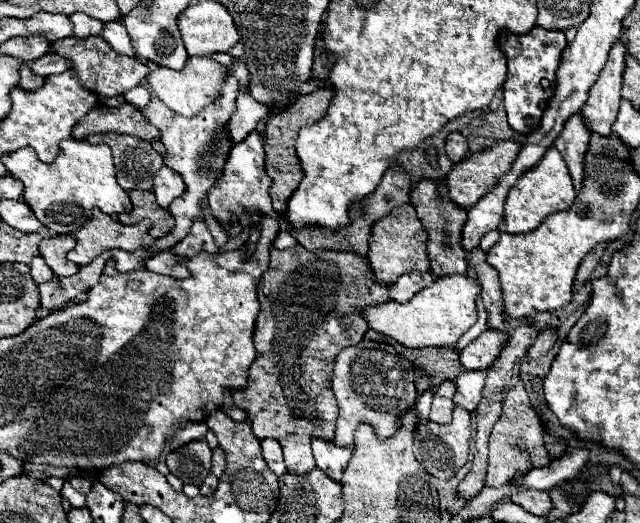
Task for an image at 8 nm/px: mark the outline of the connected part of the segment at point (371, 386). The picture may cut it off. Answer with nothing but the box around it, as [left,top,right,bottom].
[332,340,416,446]

